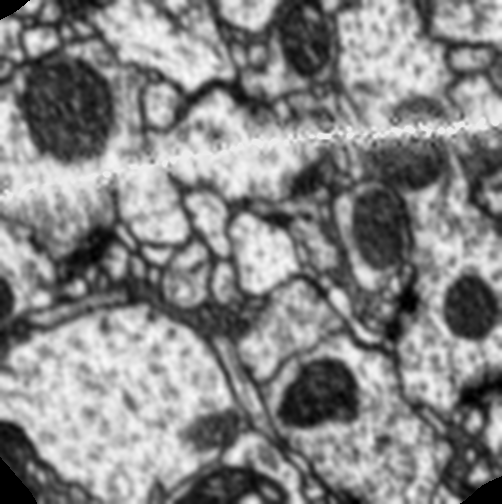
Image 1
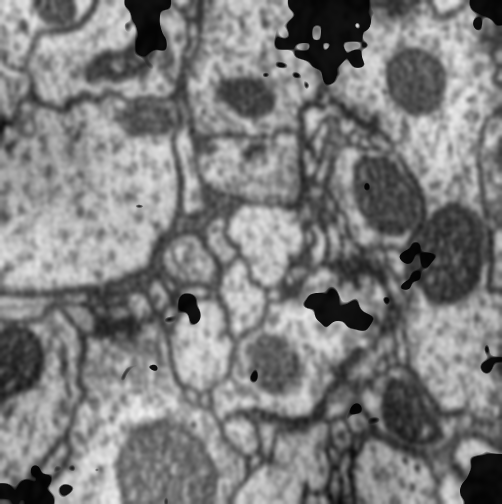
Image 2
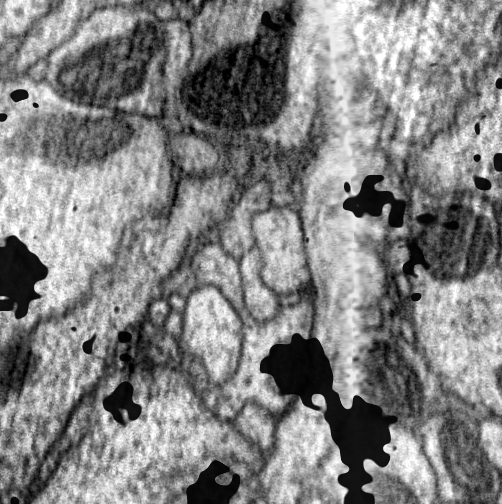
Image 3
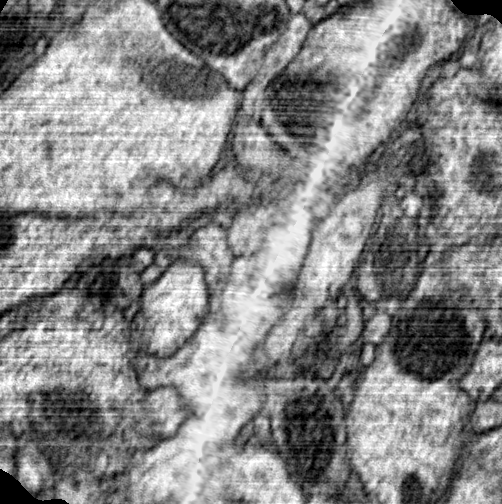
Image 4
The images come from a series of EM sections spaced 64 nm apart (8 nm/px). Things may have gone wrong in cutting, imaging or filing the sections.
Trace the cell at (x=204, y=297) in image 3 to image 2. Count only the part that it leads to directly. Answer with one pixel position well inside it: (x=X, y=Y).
(x=201, y=348)

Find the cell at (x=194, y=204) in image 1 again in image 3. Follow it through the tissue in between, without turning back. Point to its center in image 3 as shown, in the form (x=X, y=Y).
(x=262, y=304)

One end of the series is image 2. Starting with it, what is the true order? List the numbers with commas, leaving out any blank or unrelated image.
2, 1, 4, 3

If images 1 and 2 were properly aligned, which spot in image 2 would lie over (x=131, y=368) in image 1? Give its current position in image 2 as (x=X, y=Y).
(x=99, y=216)

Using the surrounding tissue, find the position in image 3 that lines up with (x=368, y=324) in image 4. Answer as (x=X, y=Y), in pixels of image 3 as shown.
(x=388, y=259)

